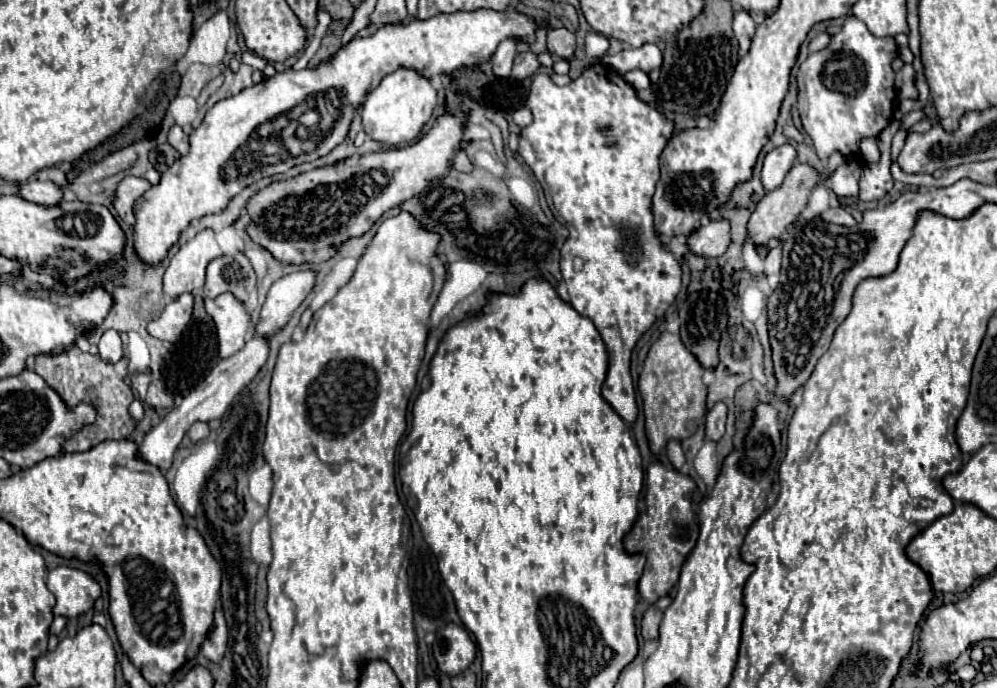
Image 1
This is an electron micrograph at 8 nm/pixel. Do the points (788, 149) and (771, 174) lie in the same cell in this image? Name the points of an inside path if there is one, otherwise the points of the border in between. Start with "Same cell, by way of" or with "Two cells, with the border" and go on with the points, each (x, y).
Same cell, by way of (782, 163)

